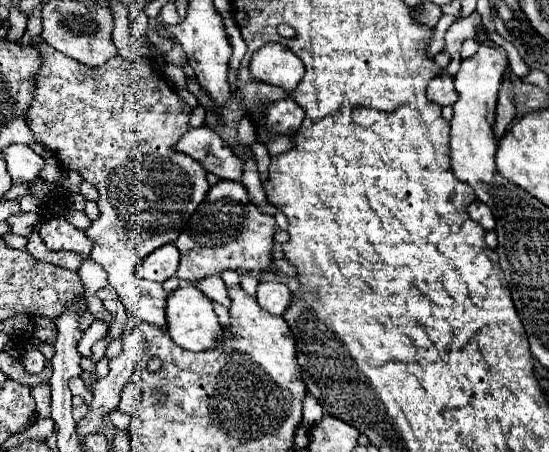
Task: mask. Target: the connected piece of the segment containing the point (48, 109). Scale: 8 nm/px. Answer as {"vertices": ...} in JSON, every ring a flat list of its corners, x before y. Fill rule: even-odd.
{"vertices":[[44,41,36,43,44,61,36,75,36,95,34,103,28,109,28,127,34,131,34,137,48,149,52,149,66,169,78,171,86,181,94,183,98,189,98,207,100,217,90,225,86,235,94,241,92,259,100,263,106,273,110,285,116,289,122,305,132,313,138,321,146,321,150,325,158,325,166,329,166,297,168,293,160,283,146,281,136,275,138,263,150,255,154,249,174,243,178,233,182,233,186,221,194,213,194,209,204,201,210,185,208,171,198,165,186,153,178,153,176,143,186,129,190,129,192,107,188,107,178,93,170,87,170,83,154,69,152,59,136,59,124,61,114,57,104,67,88,69,78,61,58,53]]}

